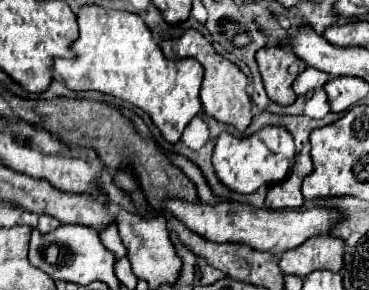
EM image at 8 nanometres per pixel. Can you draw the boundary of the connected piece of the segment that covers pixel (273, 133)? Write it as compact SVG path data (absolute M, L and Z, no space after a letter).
M270 125L250 137L234 137L232 133L224 131L214 143L212 165L218 179L236 193L254 193L260 185L274 185L288 177L290 167L294 163L294 139L286 127Z

